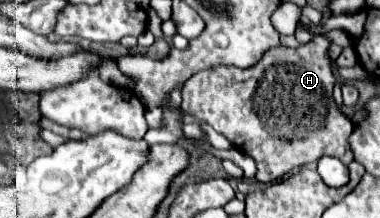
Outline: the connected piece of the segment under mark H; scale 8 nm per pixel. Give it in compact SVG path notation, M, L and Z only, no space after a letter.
M316 35L310 43L300 45L300 49L278 47L276 51L268 51L262 57L262 61L250 69L220 65L206 71L198 71L182 89L182 109L188 115L194 115L198 121L208 123L224 137L228 137L236 149L254 157L258 165L256 179L260 183L272 183L286 175L290 169L314 163L324 155L336 157L344 165L350 165L354 157L348 147L348 135L354 129L354 125L340 111L332 97L336 77L332 73L332 61L328 57L330 45L332 43L328 37Z

